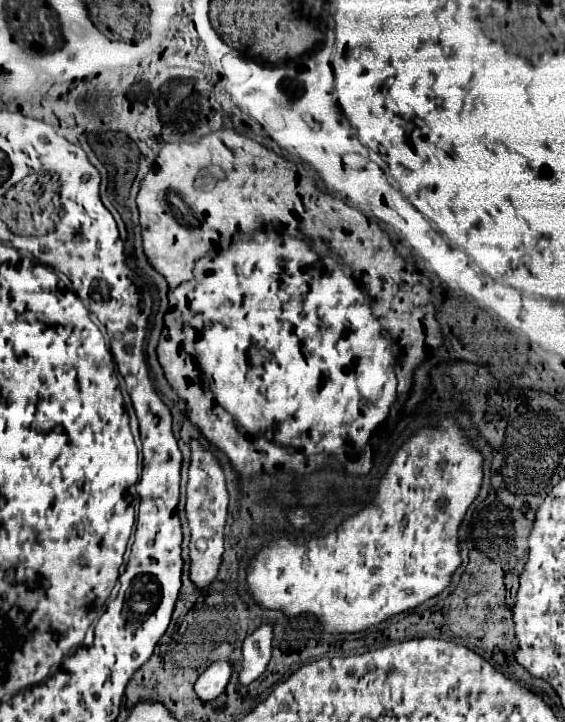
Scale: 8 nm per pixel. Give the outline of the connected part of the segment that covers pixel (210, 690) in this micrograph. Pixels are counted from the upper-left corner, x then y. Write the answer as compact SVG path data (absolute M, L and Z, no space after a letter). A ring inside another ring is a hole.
M218 660L218 662L210 664L200 674L200 678L196 680L196 686L194 686L200 700L206 702L206 700L212 700L212 698L220 696L226 688L230 676L232 676L232 670L234 670L234 666L232 666L230 660Z

